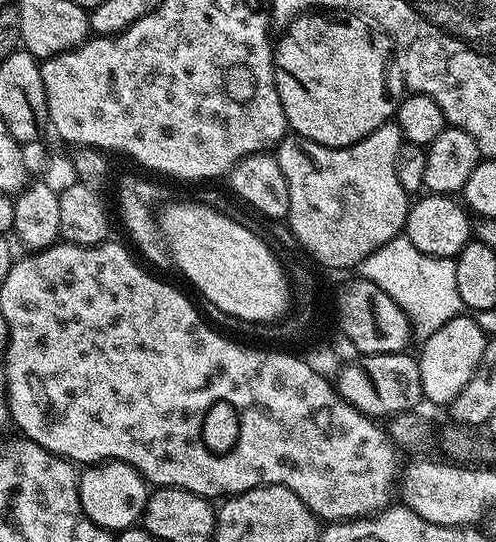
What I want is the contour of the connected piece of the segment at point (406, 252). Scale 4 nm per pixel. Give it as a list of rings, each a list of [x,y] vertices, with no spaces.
[[[405,236],[389,240],[361,264],[362,277],[385,292],[405,312],[412,335],[422,340],[433,336],[441,324],[449,324],[464,309],[457,292],[457,268],[453,258],[434,258],[415,247]]]

